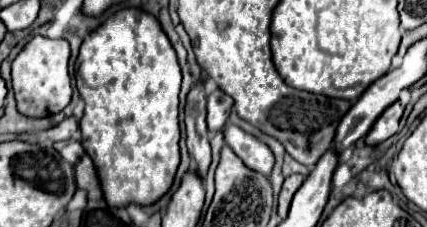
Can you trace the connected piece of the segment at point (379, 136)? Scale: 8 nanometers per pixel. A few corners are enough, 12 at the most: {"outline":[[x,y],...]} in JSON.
{"outline":[[395,101],[373,123],[365,143],[389,139],[405,107]]}

